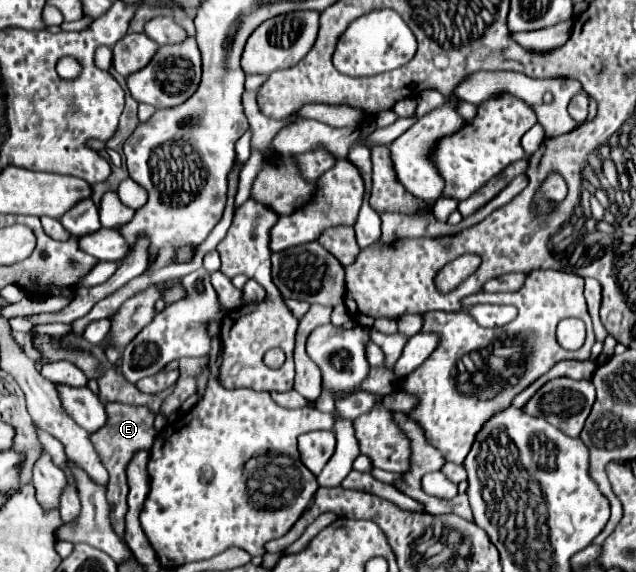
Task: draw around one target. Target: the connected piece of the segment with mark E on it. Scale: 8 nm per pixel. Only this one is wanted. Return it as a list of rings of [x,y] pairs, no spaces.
[[[110,403],[106,405],[108,421],[106,425],[90,435],[90,441],[100,455],[102,465],[110,473],[110,483],[108,483],[108,493],[106,497],[110,499],[110,521],[114,531],[124,537],[124,515],[128,511],[126,505],[126,495],[128,495],[128,483],[126,483],[126,465],[132,459],[132,455],[140,449],[150,449],[154,439],[156,439],[156,429],[154,429],[154,411],[148,407],[134,407],[134,405],[122,405],[122,403]]]

